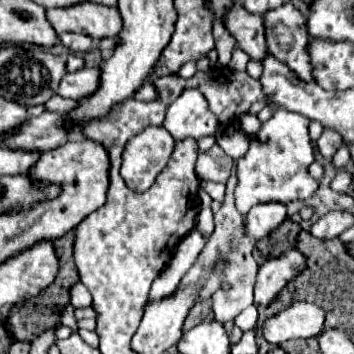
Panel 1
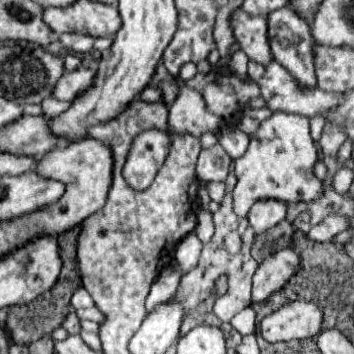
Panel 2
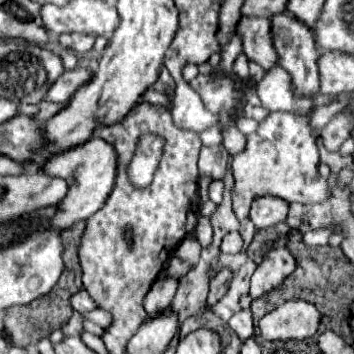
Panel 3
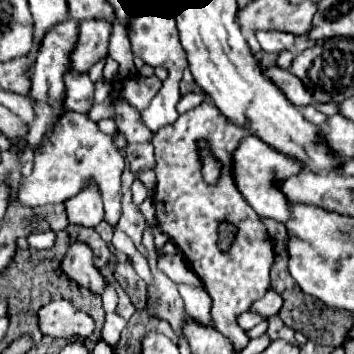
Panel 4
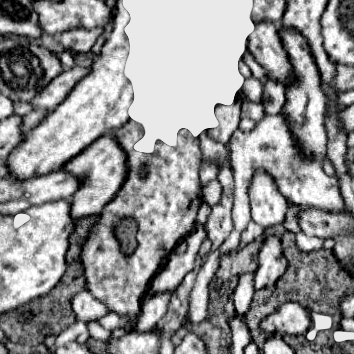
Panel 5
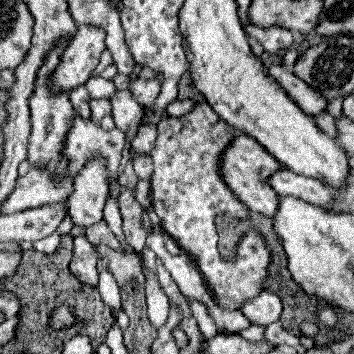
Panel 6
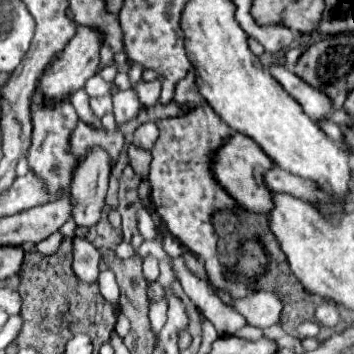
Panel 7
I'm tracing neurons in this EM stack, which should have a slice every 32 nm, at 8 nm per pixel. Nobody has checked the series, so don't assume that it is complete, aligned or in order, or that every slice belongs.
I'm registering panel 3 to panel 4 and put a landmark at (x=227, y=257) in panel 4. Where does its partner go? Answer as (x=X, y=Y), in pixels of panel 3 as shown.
(x=126, y=257)

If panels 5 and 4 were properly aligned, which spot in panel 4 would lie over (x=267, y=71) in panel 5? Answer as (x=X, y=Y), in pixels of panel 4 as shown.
(x=86, y=71)

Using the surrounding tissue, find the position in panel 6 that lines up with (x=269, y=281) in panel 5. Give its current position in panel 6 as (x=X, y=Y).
(x=84, y=281)

